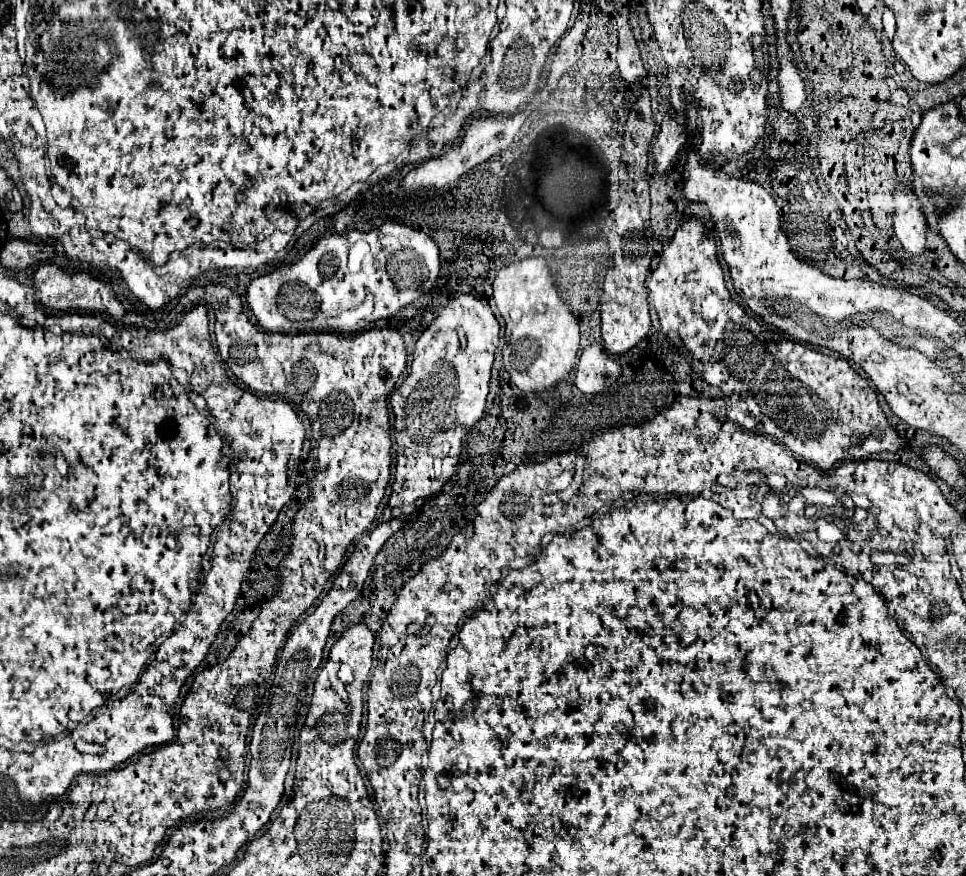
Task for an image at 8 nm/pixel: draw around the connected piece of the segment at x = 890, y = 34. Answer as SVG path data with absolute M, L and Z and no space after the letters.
M884 10L882 26L884 26L884 38L886 38L888 42L892 42L892 38L894 38L894 30L896 30L896 22L894 22L894 14L892 14L890 10Z

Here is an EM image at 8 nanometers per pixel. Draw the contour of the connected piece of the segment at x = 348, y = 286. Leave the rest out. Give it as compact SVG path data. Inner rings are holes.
M388 222L374 232L370 230L362 234L360 230L352 228L346 232L346 236L336 236L342 234L334 234L334 238L320 238L296 264L260 276L248 286L248 306L264 330L286 334L358 334L360 330L368 328L368 324L394 316L400 308L430 292L438 278L440 258L436 242L428 234L418 232L410 226Z

